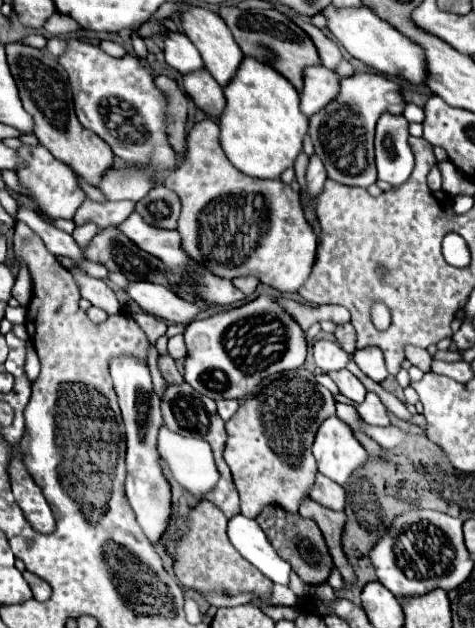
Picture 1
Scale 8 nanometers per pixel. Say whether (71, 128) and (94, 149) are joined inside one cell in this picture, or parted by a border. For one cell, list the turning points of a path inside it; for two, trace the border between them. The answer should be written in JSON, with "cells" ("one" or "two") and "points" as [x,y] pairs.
{"cells":"one","points":[[79,143]]}

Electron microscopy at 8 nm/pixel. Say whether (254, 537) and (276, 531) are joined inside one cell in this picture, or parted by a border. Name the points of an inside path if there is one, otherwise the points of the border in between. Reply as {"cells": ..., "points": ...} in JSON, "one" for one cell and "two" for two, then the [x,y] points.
{"cells":"two","points":[[255,519],[265,532],[269,543],[277,551],[277,555],[291,564],[292,571]]}

